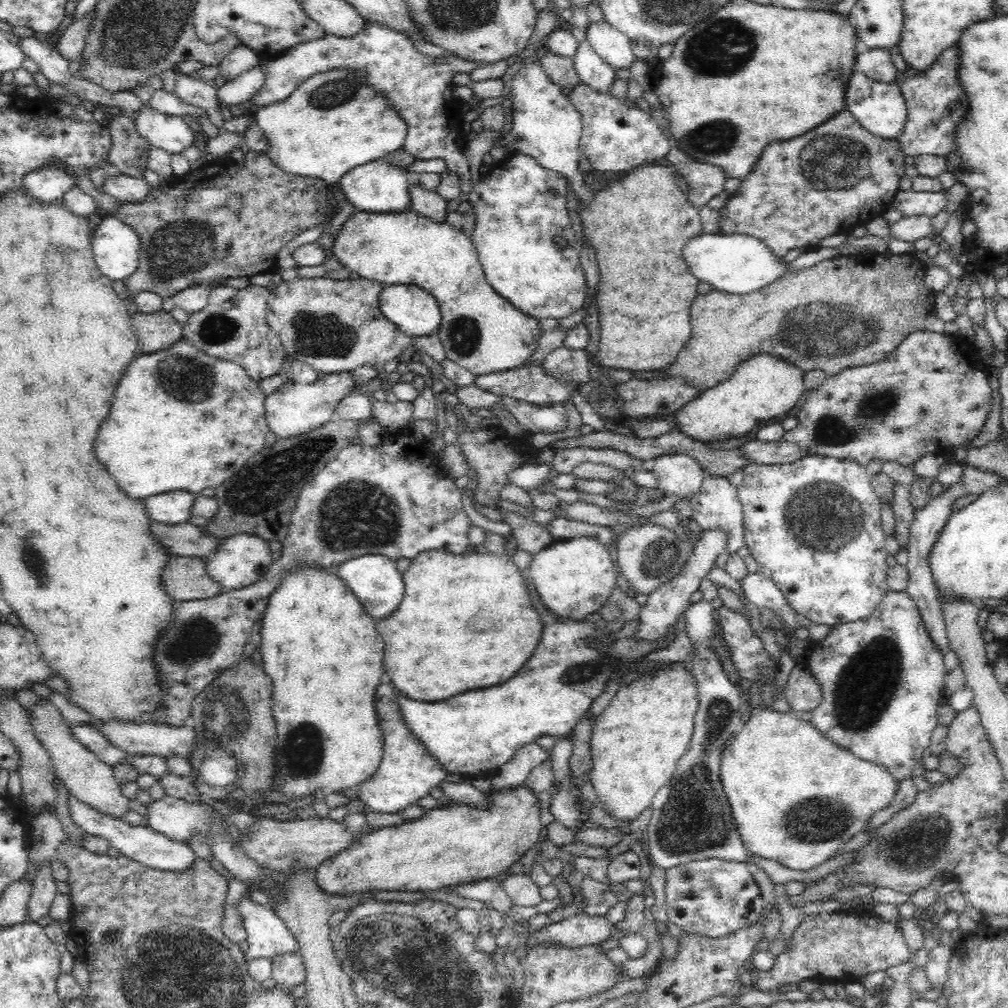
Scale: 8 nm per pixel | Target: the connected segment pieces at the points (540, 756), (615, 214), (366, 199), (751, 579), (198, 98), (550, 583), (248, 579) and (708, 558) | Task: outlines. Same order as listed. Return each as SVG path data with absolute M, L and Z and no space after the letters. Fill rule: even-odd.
M535 742L518 748L514 756L493 774L490 792L497 794L523 785L532 769L544 762L548 756L550 756L550 750L542 748Z
M665 163L644 164L629 172L622 182L616 182L614 186L594 194L588 206L580 206L577 210L583 234L596 248L600 268L598 312L602 336L597 359L605 369L658 373L676 360L676 354L690 338L690 306L696 296L696 282L699 280L692 276L684 262L682 250L694 236L703 233L702 222L694 204L686 198L683 185L672 166Z
M384 157L362 166L352 168L346 172L339 180L342 187L341 191L345 197L352 202L358 210L364 212L377 212L377 214L384 214L384 212L406 212L411 210L410 193L408 192L411 176L405 169L397 167L393 163L388 163Z
M757 571L755 574L748 574L740 580L746 598L758 608L766 607L774 614L785 621L794 630L797 628L808 628L812 621L804 615L794 611L782 591L776 583Z
M176 71L174 89L176 93L174 96L178 100L205 110L210 122L222 128L224 120L218 113L220 104L217 101L217 91L210 86L208 81Z
M580 536L556 543L540 550L527 569L542 604L559 618L582 621L595 617L601 606L616 588L616 573L608 547L597 538Z
M237 534L220 540L216 552L206 558L209 576L220 584L223 592L246 588L264 577L273 563L272 551L268 541L250 534Z
M718 528L702 531L699 537L693 539L693 551L689 559L681 568L680 573L672 580L661 584L656 590L648 595L647 603L639 612L638 631L634 634L638 640L654 640L663 643L668 637L672 626L676 624L678 617L689 606L690 596L699 590L702 579L708 577L712 566L716 564L718 555L726 549L728 535L724 529Z

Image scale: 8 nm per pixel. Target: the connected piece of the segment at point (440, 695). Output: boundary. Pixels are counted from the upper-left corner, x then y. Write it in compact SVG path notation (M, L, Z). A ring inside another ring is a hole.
M424 551L411 559L403 573L406 592L402 604L389 617L375 623L386 644L384 668L396 690L412 700L438 702L466 690L488 688L510 680L536 650L546 621L530 603L524 573L508 556L500 558L490 552L454 555ZM472 616L492 618L502 622L502 626L500 630L478 632L472 630Z

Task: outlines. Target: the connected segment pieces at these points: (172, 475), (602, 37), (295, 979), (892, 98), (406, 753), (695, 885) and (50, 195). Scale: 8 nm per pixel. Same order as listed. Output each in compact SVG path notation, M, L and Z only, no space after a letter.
M184 339L164 350L158 350L151 354L138 354L135 360L130 362L130 366L128 366L128 370L126 370L124 378L120 380L120 386L116 388L114 394L116 394L116 398L114 398L110 416L102 424L102 428L100 428L98 436L96 436L94 446L96 446L98 460L106 466L106 470L112 476L116 476L116 484L128 496L148 498L148 496L154 496L154 494L164 494L165 492L179 490L196 495L204 488L220 486L226 479L234 476L251 456L254 456L265 447L266 435L269 433L265 417L265 398L267 396L262 393L259 382L250 378L245 369L238 366L238 364L210 357Z
M605 20L590 22L585 31L587 40L596 54L612 68L631 68L637 60L630 39L619 30L612 28Z
M280 954L272 958L272 980L285 992L302 984L306 978L306 969L300 954Z
M853 69L844 98L846 110L850 111L853 118L874 136L897 139L902 134L908 112L904 97L902 97L901 87L894 81L888 83L875 81L862 71Z
M386 682L378 686L376 717L384 735L384 750L382 750L380 766L371 780L342 792L344 795L351 796L352 800L358 797L370 811L383 814L402 813L407 806L417 805L424 796L429 796L431 790L438 787L448 774L446 769L436 761L436 757L428 752L422 741L406 727L396 698L398 694L392 684Z
M708 858L674 865L665 870L664 894L668 919L689 935L720 938L749 928L760 920L763 907L774 901L774 883L754 863Z
M50 164L42 170L26 174L21 183L23 194L50 204L64 196L74 186L74 179L59 164Z

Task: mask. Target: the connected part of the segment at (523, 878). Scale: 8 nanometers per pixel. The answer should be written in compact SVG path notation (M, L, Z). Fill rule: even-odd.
M506 871L505 878L500 882L502 888L512 903L524 908L532 908L536 904L540 904L542 897L538 885L530 879L526 874L514 874Z

